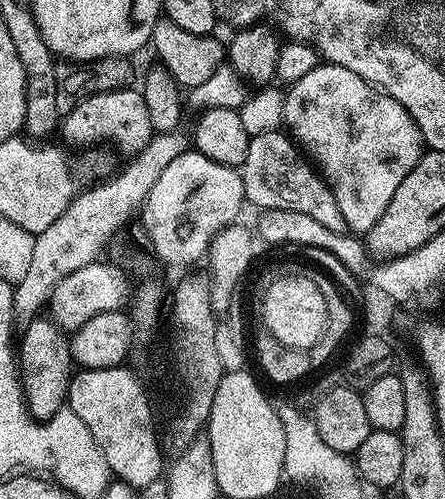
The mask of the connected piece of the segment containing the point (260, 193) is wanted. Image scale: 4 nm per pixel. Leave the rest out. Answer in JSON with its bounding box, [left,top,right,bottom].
[239,131,346,233]

